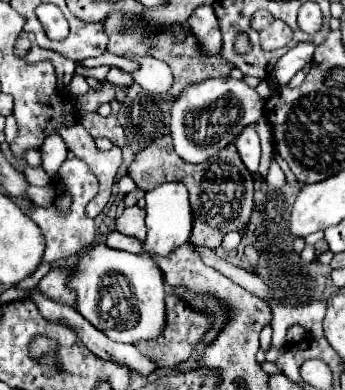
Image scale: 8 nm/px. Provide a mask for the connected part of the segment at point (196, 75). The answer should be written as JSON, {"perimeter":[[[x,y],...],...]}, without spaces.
{"perimeter":[[[188,25],[172,27],[170,31],[158,35],[154,45],[156,47],[152,49],[152,57],[168,63],[172,67],[172,71],[174,71],[174,85],[170,89],[172,95],[178,95],[184,87],[190,87],[192,83],[198,83],[198,81],[204,81],[204,79],[212,79],[212,77],[226,77],[230,73],[230,69],[234,67],[226,59],[222,59],[220,55],[210,55],[210,57],[202,55]]]}

